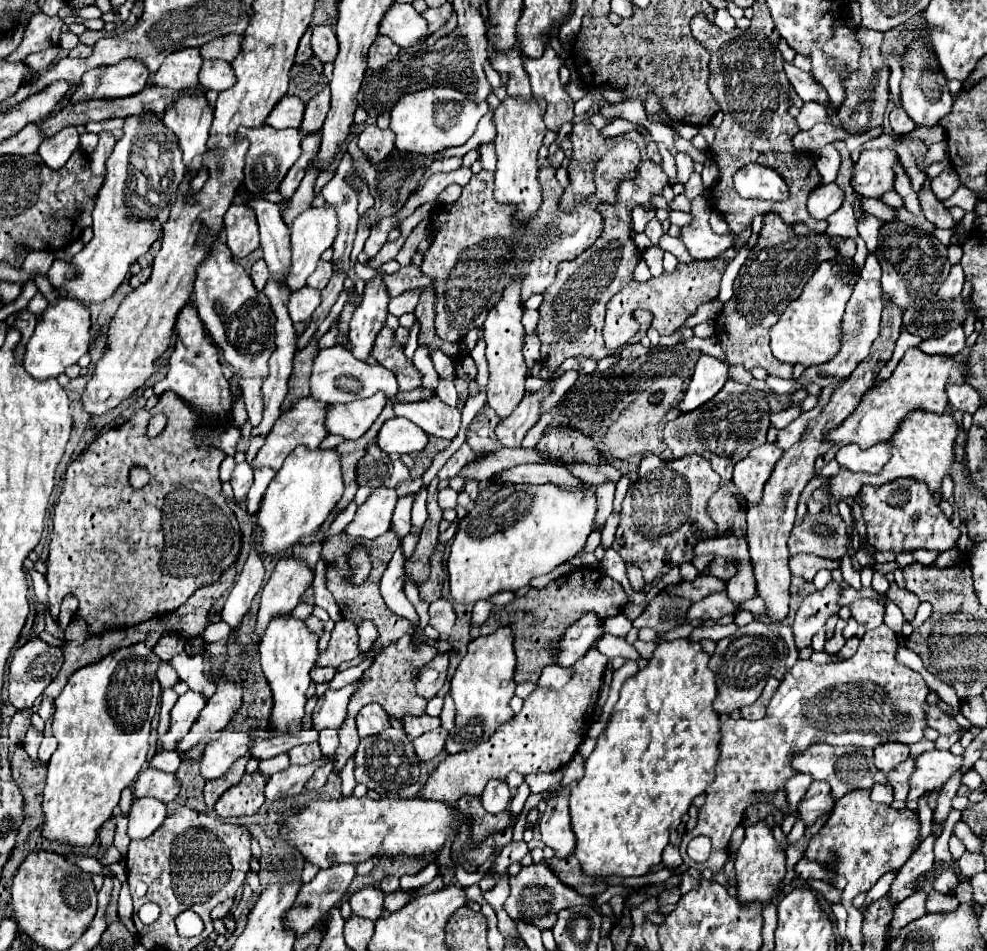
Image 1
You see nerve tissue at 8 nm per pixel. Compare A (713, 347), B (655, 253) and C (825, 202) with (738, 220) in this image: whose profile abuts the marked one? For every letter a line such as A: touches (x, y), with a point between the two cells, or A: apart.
A: apart
B: apart
C: touches (808, 209)

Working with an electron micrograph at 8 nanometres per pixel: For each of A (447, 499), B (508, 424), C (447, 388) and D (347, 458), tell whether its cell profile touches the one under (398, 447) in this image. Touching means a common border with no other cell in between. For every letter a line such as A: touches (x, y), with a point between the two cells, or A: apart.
A: apart
B: apart
C: apart
D: touches (382, 426)

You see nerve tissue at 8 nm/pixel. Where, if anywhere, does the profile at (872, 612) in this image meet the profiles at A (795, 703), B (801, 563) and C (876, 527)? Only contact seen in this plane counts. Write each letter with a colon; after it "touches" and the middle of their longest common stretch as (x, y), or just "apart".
A: touches (875, 628)
B: apart
C: apart

